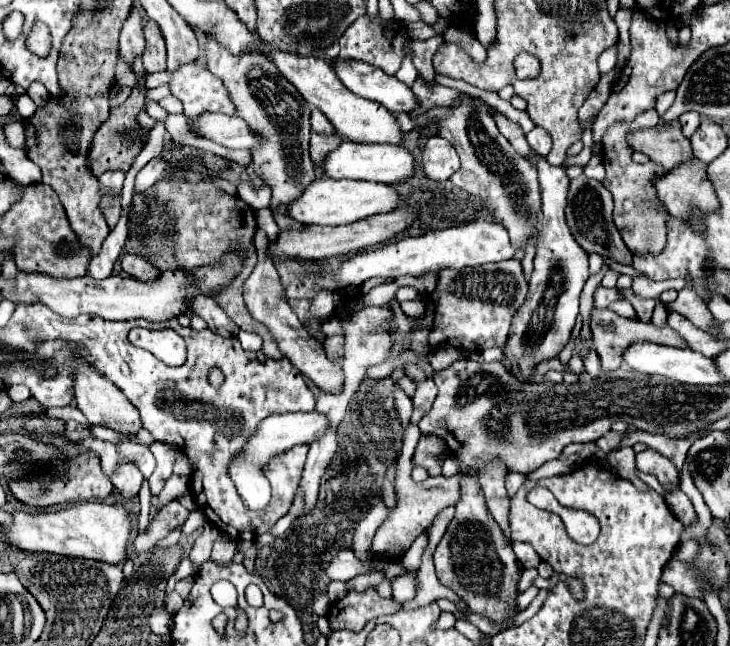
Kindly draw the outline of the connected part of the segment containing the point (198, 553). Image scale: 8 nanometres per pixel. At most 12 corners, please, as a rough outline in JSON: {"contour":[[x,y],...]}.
{"contour":[[208,522],[188,557],[197,570],[210,559],[220,530]]}

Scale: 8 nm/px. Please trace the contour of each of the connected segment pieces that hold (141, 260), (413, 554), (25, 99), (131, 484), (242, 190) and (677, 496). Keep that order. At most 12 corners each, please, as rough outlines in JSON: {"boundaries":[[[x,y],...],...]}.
{"boundaries":[[[120,255],[122,269],[140,281],[156,279],[156,261],[138,255]],[[416,543],[404,553],[402,565],[406,569],[418,567],[422,551]],[[26,93],[16,97],[16,109],[22,117],[36,111],[34,101]],[[118,461],[112,483],[124,497],[140,491],[136,463]],[[238,183],[238,197],[252,209],[270,205],[270,187]],[[682,489],[668,493],[670,511],[684,525],[696,519],[694,505]]]}

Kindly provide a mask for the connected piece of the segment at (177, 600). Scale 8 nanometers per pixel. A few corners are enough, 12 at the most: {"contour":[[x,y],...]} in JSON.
{"contour":[[176,591],[165,595],[167,611],[174,615],[184,600]]}

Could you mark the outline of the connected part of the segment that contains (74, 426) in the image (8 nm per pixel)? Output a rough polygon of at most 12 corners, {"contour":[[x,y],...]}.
{"contour":[[66,421],[68,441],[78,441],[90,435],[90,427],[78,421]]}

